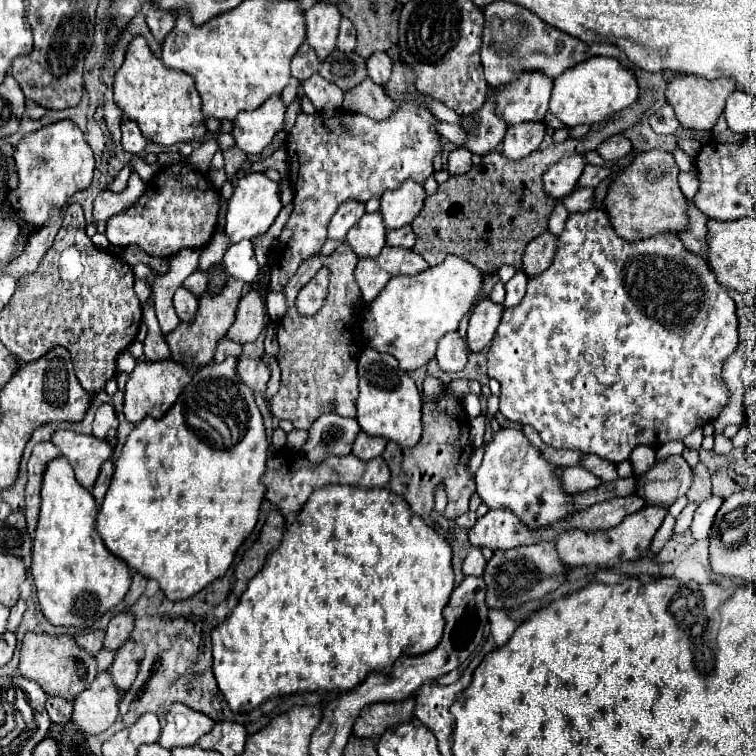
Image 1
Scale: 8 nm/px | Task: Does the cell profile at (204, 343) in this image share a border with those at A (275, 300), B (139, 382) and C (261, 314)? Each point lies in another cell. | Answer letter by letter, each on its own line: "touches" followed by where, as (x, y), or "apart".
A: apart
B: touches (179, 362)
C: touches (234, 317)

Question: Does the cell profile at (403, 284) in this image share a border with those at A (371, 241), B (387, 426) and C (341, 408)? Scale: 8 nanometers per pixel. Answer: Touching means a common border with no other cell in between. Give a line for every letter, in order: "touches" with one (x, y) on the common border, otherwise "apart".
A: apart
B: touches (389, 354)
C: touches (361, 330)

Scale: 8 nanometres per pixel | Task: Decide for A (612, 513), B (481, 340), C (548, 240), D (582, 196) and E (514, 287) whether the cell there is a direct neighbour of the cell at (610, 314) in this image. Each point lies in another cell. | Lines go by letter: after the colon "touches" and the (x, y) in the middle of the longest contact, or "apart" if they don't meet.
A: apart
B: touches (497, 326)
C: touches (551, 261)
D: touches (582, 211)
E: touches (522, 298)

